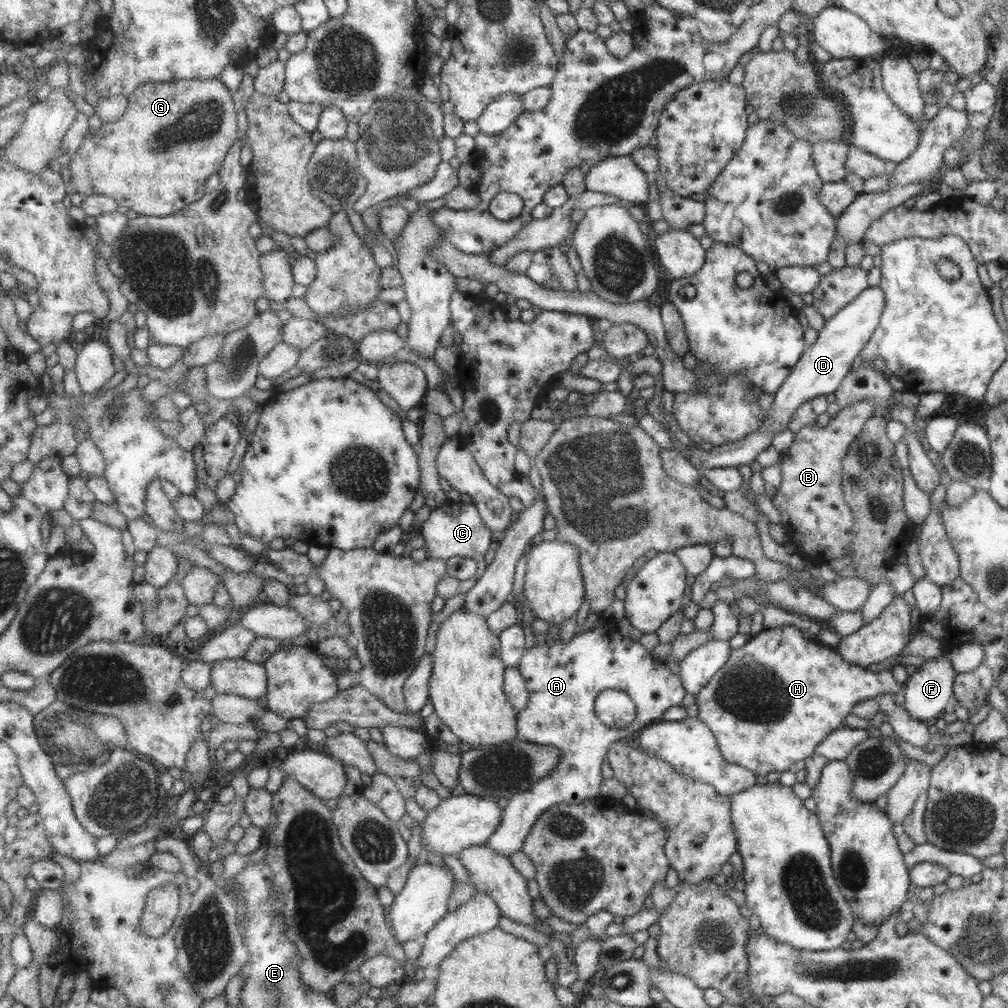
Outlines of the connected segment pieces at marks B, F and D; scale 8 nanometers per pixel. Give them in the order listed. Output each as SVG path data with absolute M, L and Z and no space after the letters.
M861 400L840 409L837 417L830 419L826 426L801 427L794 433L793 442L785 452L779 454L781 484L773 497L774 507L778 510L780 523L786 528L786 542L794 551L807 557L807 563L818 566L841 558L853 540L854 516L844 501L839 480L841 459L867 418L879 413L875 403Z
M945 655L927 659L903 683L903 708L920 721L941 717L943 708L954 698L954 675Z
M878 286L867 287L831 318L824 319L824 326L819 330L817 339L802 351L798 362L774 394L773 403L769 410L766 410L762 425L771 425L773 432L785 430L791 414L798 406L817 396L835 393L845 375L852 369L853 360L871 339L872 332L877 329L883 305L882 290Z

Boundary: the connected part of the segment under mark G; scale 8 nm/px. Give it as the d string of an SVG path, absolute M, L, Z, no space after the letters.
M217 78L213 80L183 79L171 82L148 82L141 85L128 97L130 103L123 118L117 122L103 123L98 130L86 134L79 149L75 152L75 156L69 164L69 169L71 170L71 180L76 192L82 195L83 198L92 194L112 196L117 199L117 202L121 206L126 206L128 209L135 211L138 215L147 215L150 217L169 216L173 213L179 213L180 210L183 210L187 205L200 201L207 194L207 192L205 192L205 182L207 182L207 178L209 178L211 174L219 174L225 159L238 140L240 122L238 121L238 114L235 112L235 102L233 102L232 93L230 88L221 79Z

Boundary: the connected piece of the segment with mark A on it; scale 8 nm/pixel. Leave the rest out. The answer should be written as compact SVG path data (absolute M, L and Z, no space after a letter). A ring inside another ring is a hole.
M607 619L607 625L593 627L583 633L575 634L568 642L556 640L552 643L544 641L534 644L526 650L518 669L525 677L528 691L530 692L529 704L518 712L518 730L524 734L525 740L535 744L558 746L561 751L560 761L555 764L548 775L537 781L529 790L512 796L504 808L503 821L497 827L496 834L489 839L485 846L493 848L497 854L511 857L524 849L533 826L541 818L541 814L550 810L559 803L577 804L601 794L601 764L606 758L605 752L611 748L609 744L627 739L633 739L639 728L661 720L661 714L669 706L681 705L684 695L680 678L665 667L663 662L656 661L650 652L639 641L622 636L617 631L617 621ZM602 690L622 690L634 702L636 715L627 728L607 728L594 713L595 697Z

